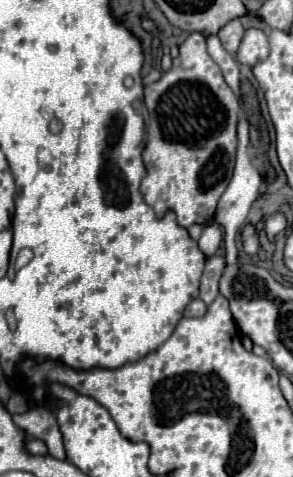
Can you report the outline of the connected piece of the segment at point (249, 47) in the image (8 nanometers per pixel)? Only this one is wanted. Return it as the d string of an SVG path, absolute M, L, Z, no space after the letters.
M249 29L249 31L245 31L241 47L239 47L239 51L237 51L235 57L237 57L239 63L249 65L249 67L253 67L259 61L267 59L269 57L267 35L261 29Z

